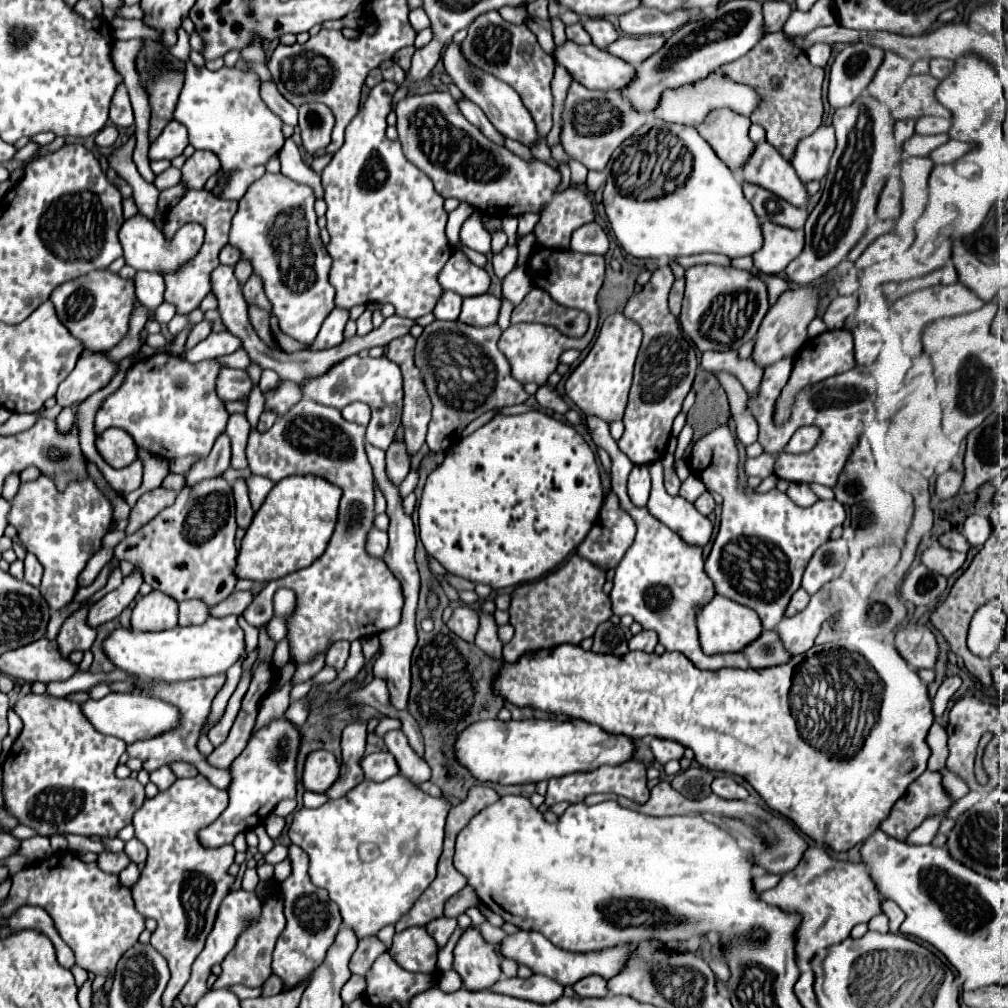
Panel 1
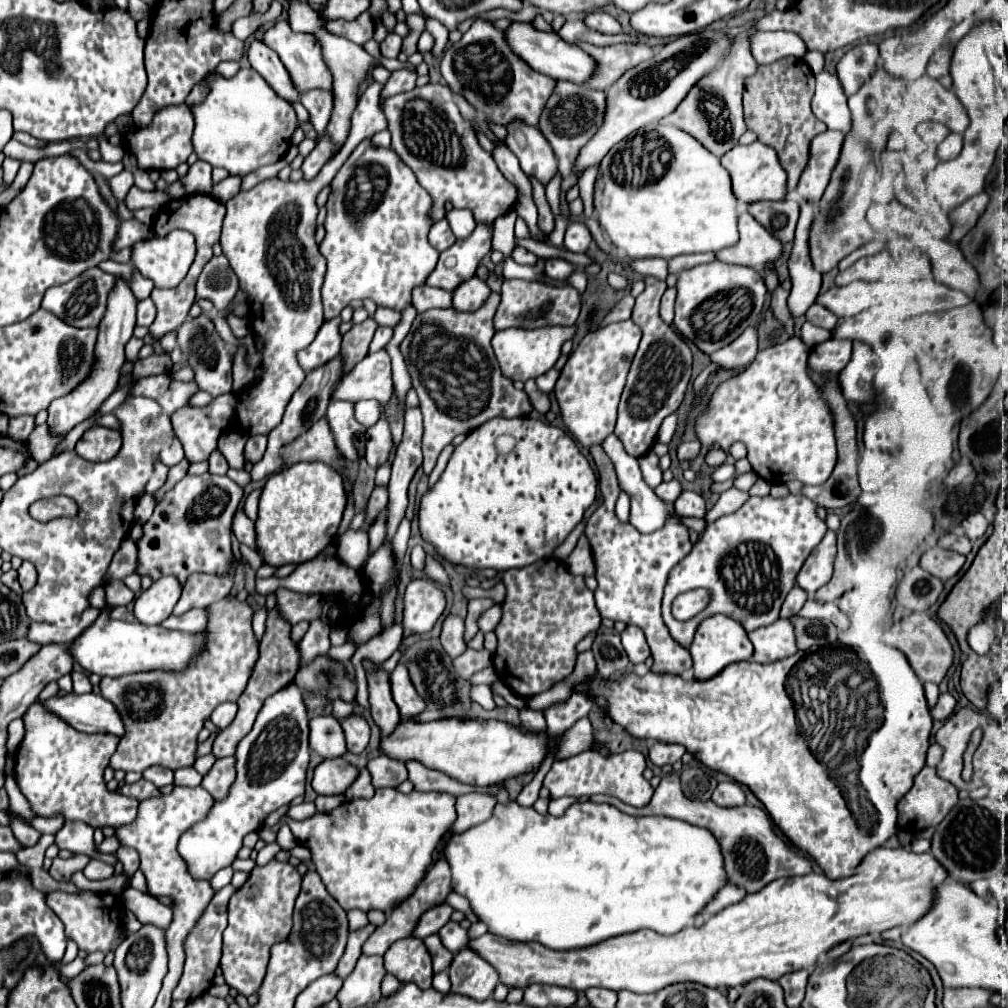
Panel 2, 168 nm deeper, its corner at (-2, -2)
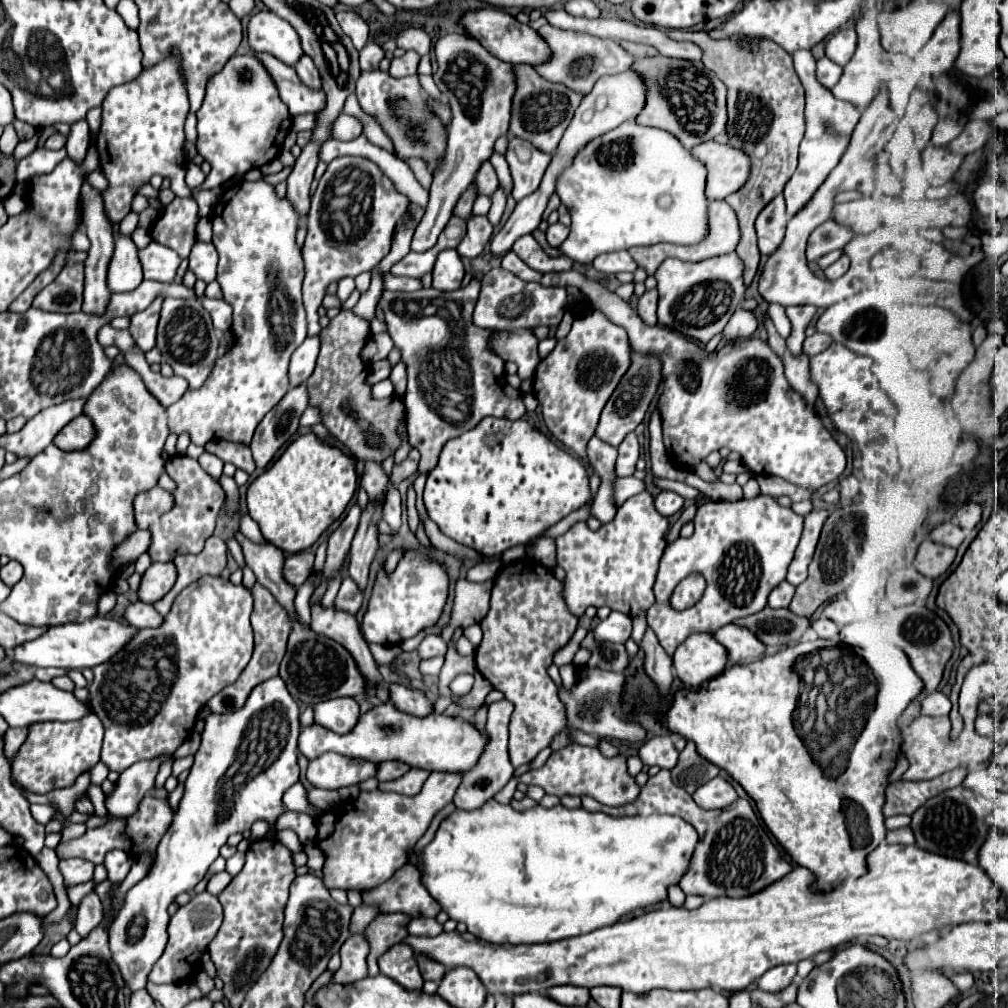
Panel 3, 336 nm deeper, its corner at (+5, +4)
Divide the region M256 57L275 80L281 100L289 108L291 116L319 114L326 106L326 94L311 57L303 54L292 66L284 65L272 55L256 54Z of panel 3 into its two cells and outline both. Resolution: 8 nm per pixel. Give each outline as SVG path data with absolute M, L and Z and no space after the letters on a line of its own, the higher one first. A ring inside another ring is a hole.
M256 54L263 66L266 66L275 80L281 100L285 102L291 116L305 113L319 114L326 106L326 94L323 88L307 88L301 82L293 66L284 65L282 61L268 54Z
M302 55L295 65L292 65L295 69L299 79L302 83L307 85L307 88L319 89L321 86L321 78L319 76L316 65L311 57L308 55Z

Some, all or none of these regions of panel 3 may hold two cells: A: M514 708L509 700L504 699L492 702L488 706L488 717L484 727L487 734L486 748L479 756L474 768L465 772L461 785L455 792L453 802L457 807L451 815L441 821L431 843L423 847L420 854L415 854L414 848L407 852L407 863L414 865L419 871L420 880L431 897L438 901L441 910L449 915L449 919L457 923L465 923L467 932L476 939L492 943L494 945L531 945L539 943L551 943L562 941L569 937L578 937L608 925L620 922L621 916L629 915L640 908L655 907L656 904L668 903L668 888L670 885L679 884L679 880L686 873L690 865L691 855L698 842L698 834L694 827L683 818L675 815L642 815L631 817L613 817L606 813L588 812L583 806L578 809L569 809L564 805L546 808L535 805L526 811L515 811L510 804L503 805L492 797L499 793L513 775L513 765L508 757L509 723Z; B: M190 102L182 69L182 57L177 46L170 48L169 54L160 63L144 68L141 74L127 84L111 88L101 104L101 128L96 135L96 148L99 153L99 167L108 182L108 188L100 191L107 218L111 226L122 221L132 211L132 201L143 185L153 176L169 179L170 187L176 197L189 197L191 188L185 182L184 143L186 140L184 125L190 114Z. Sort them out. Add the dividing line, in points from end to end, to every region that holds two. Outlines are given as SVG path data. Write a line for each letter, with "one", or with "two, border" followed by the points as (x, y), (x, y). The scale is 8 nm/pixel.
A: two, border (491, 799), (470, 810), (461, 807), (457, 808)
B: one

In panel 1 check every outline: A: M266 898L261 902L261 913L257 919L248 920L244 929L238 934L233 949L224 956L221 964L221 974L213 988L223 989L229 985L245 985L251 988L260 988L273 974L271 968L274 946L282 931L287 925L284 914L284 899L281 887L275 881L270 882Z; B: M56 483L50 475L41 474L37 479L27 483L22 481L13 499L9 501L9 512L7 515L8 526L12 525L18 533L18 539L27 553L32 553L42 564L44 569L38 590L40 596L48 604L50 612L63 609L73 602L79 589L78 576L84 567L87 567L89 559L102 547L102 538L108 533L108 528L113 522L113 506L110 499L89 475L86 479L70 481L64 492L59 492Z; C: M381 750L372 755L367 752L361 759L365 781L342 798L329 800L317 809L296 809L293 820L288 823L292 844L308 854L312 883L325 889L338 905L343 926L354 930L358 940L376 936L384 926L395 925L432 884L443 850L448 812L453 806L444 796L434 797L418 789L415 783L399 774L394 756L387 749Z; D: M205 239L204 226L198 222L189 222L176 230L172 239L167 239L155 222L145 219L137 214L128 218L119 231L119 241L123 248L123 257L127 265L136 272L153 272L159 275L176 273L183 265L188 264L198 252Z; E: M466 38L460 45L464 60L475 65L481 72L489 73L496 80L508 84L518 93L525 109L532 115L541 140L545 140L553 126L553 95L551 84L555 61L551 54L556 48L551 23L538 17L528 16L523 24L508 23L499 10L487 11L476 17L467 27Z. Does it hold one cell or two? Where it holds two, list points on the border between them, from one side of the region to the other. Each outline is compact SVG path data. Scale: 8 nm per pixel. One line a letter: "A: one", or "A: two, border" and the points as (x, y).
A: one
B: one
C: two, border (399, 774), (380, 781), (365, 780)
D: one
E: two, border (523, 24), (530, 30), (537, 43), (550, 54)

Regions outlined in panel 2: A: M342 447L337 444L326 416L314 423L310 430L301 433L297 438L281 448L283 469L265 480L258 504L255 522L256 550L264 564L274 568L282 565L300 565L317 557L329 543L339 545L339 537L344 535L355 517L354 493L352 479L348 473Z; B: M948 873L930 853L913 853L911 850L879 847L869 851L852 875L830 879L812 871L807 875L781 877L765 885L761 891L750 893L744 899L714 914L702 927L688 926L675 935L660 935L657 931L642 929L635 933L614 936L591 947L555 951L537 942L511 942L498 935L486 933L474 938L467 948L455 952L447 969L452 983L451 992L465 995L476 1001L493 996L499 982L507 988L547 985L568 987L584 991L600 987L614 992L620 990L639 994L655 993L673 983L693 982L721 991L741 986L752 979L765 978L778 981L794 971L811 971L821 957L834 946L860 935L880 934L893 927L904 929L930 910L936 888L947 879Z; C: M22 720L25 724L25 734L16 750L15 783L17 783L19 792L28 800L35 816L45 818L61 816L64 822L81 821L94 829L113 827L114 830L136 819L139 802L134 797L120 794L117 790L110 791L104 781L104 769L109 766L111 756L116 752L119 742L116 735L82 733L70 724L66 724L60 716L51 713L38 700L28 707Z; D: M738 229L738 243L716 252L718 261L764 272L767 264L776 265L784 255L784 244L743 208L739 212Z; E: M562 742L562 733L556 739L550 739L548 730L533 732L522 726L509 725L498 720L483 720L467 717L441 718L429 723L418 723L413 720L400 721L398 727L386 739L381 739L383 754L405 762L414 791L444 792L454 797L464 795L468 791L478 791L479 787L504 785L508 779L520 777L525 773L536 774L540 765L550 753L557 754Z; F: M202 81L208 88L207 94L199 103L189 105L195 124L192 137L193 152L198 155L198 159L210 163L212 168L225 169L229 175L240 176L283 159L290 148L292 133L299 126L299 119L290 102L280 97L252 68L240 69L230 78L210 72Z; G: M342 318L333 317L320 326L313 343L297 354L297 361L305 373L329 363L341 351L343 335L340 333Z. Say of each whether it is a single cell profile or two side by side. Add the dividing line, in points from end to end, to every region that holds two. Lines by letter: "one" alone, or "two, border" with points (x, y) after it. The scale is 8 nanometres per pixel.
A: two, border (283, 468), (296, 462), (318, 461), (327, 464), (342, 477), (346, 503), (333, 542)
B: two, border (467, 948), (479, 954), (498, 973), (499, 981)
C: one
D: one
E: two, border (404, 761), (411, 759), (419, 760), (423, 764), (441, 770), (461, 782), (477, 786)
F: one
G: one

